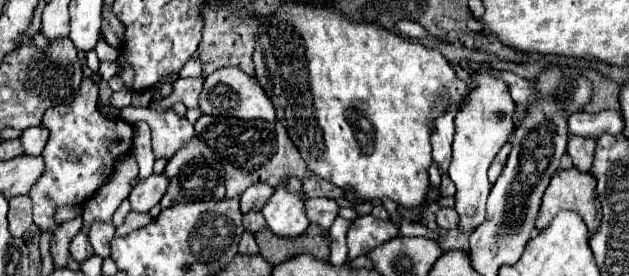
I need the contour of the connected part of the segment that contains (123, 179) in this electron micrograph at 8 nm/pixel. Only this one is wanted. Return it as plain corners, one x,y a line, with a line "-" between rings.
131,153
117,159
111,179
83,205
83,225
81,231
87,235
93,221
111,219
115,209
131,191
131,179
137,177
137,161

